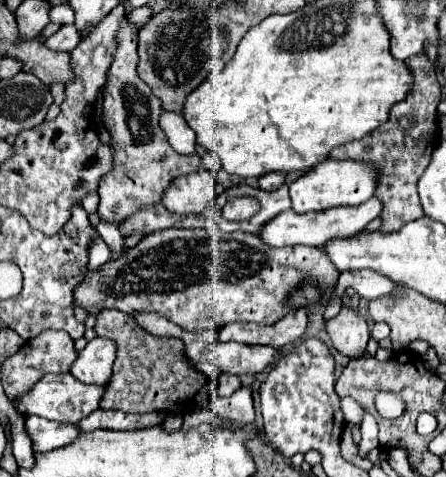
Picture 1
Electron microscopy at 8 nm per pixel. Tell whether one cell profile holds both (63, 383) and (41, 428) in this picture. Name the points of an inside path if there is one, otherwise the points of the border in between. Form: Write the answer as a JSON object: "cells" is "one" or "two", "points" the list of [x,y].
{"cells":"two","points":[[26,416],[38,415],[40,418],[52,420],[52,422],[79,424]]}

